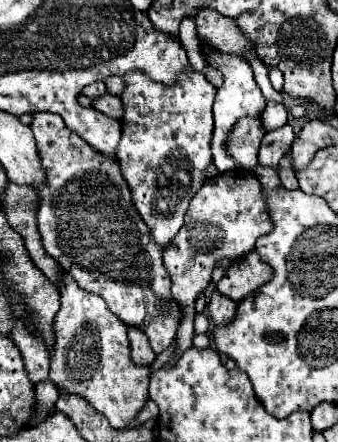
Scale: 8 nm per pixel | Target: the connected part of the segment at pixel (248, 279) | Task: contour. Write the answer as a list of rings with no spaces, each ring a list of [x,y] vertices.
[[[252,250],[246,256],[234,260],[234,264],[226,270],[224,278],[216,284],[216,290],[238,304],[246,296],[254,294],[262,284],[266,284],[270,276],[272,268],[264,264],[260,256]]]

